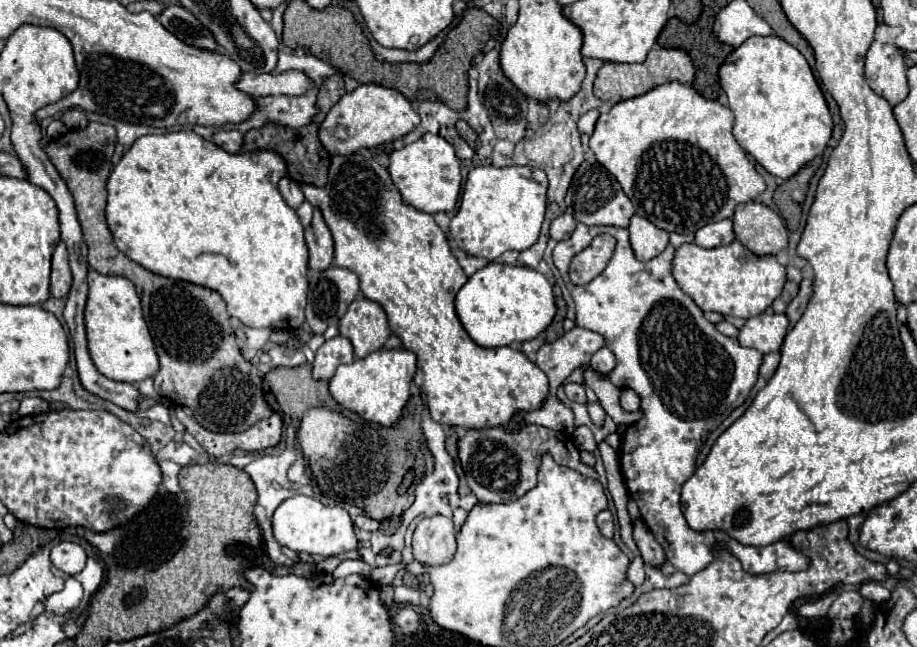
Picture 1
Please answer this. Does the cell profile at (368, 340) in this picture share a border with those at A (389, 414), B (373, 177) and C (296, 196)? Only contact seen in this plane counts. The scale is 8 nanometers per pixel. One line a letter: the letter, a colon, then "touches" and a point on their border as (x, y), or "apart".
A: touches (369, 353)
B: touches (381, 308)
C: apart

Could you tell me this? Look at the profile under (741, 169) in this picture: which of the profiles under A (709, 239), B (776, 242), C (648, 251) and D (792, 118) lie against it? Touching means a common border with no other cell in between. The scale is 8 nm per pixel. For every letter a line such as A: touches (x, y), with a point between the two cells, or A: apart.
A: touches (712, 222)
B: touches (741, 203)
C: touches (652, 222)
D: touches (733, 133)

